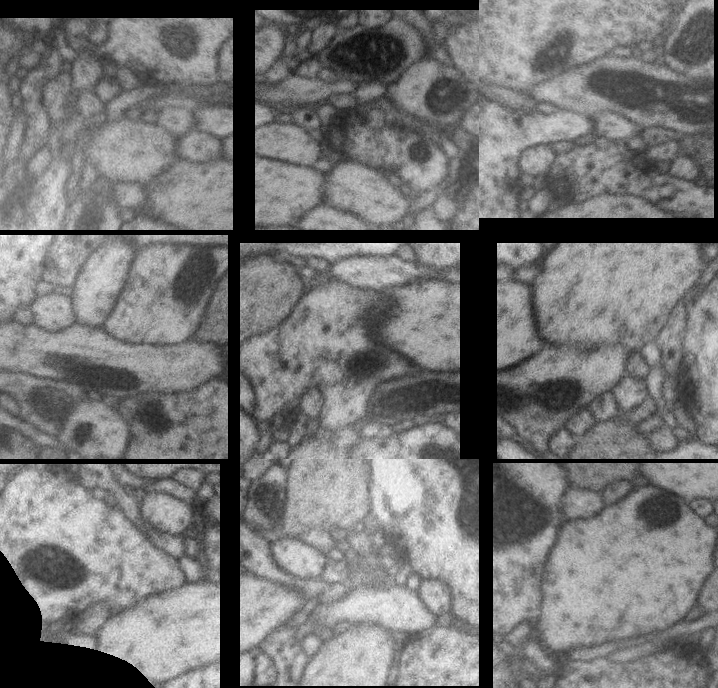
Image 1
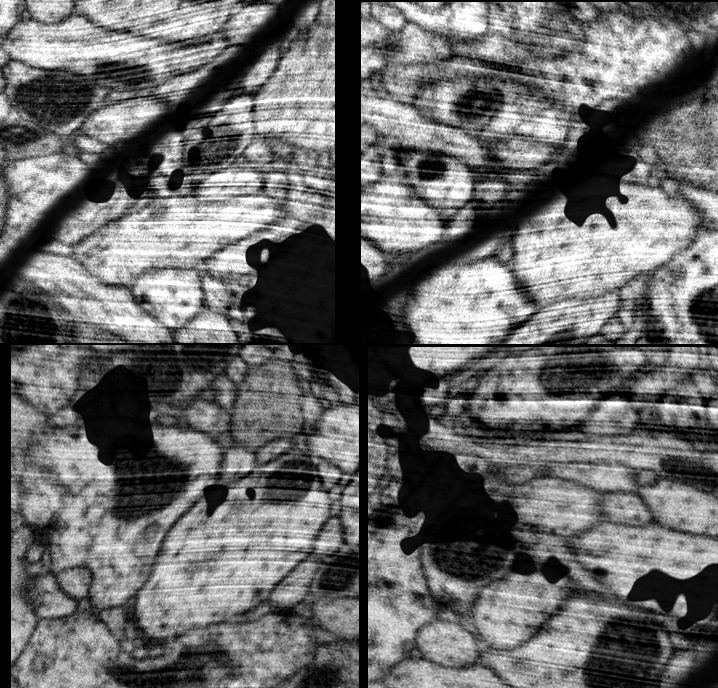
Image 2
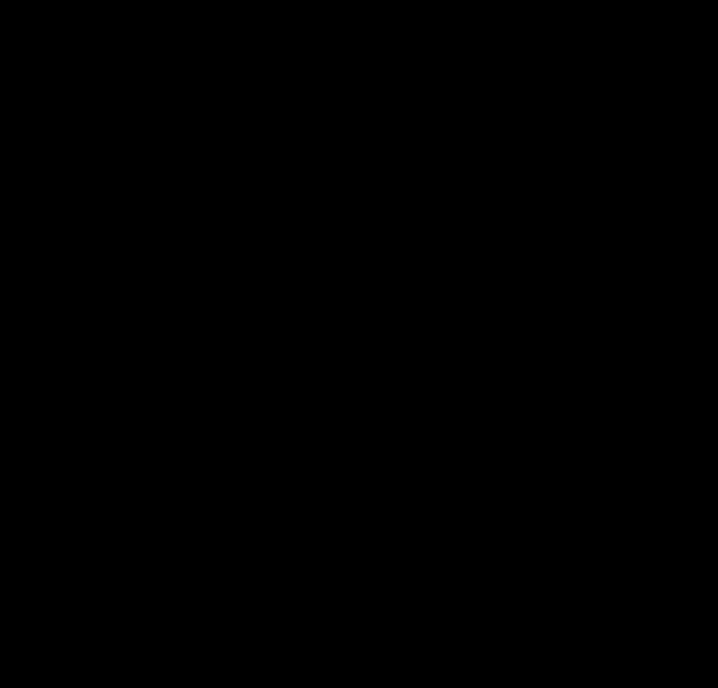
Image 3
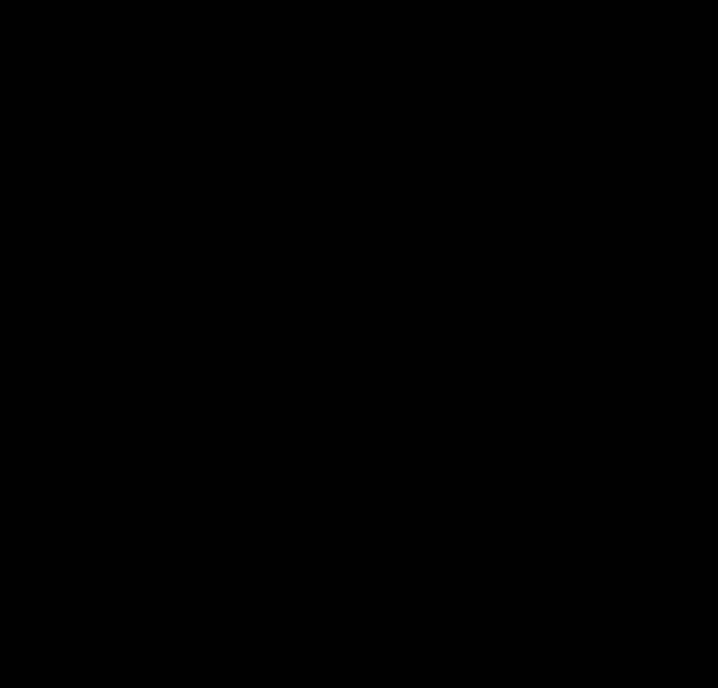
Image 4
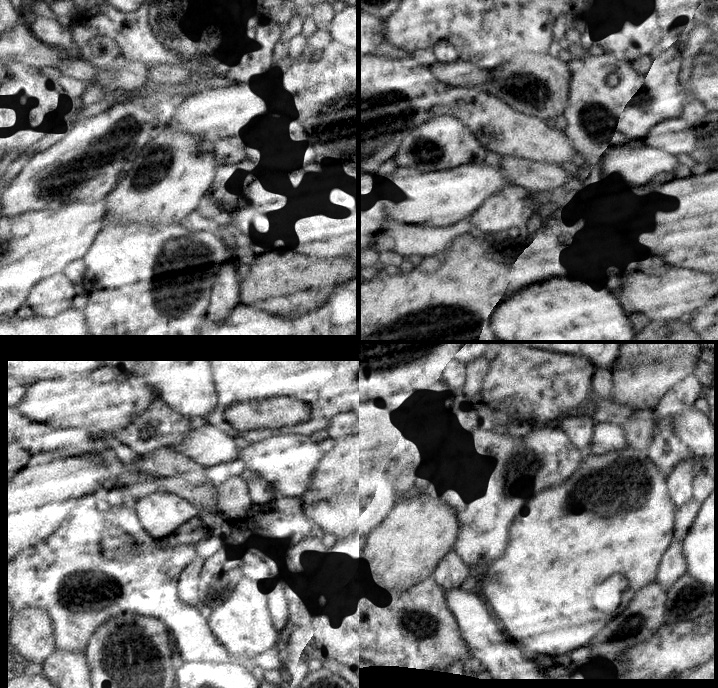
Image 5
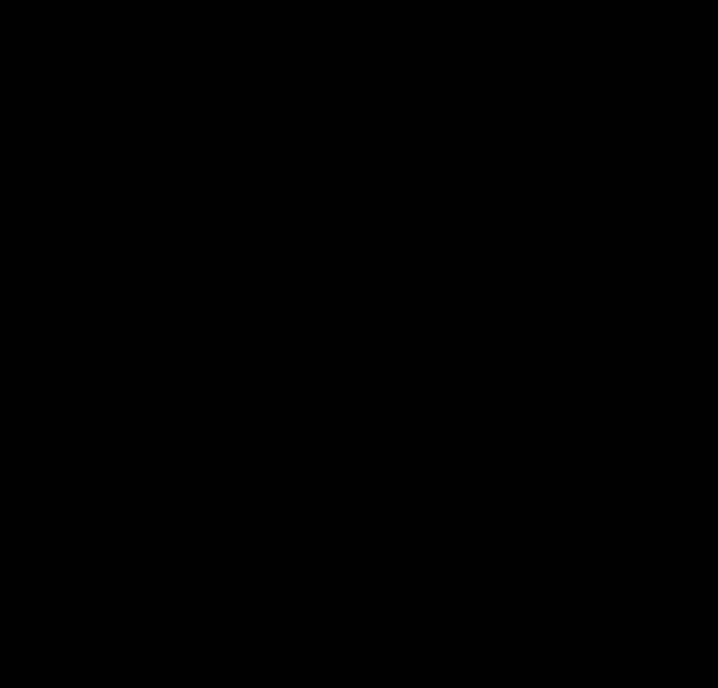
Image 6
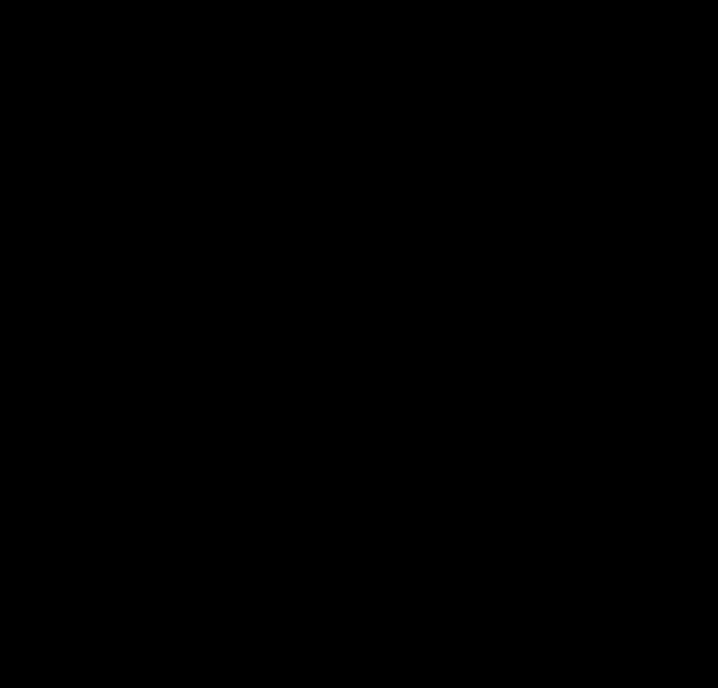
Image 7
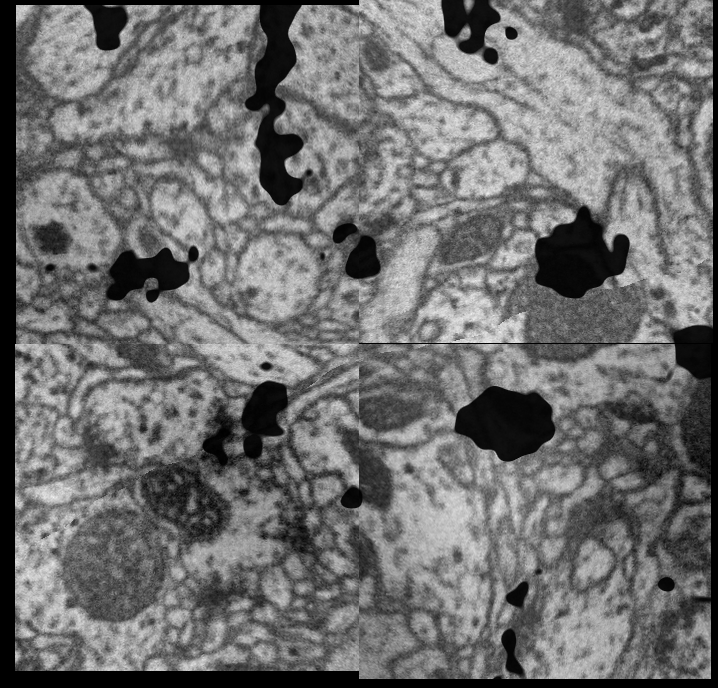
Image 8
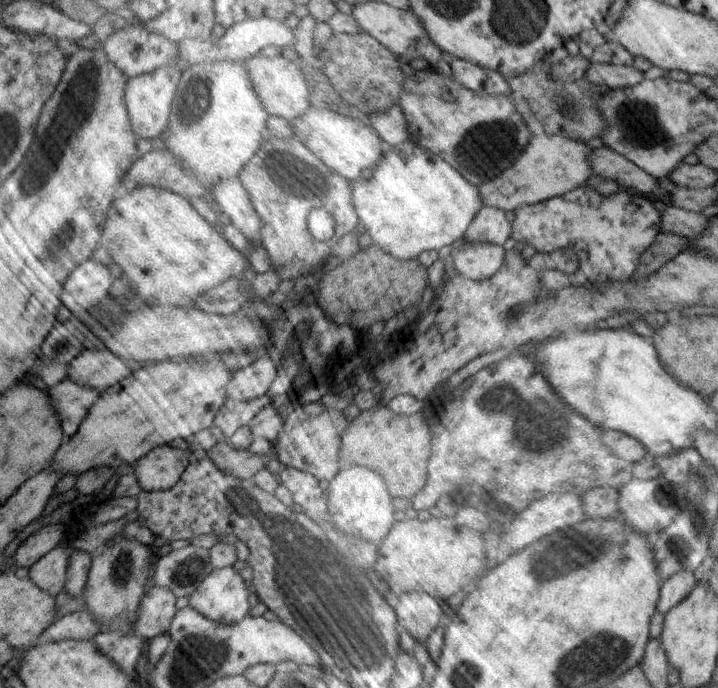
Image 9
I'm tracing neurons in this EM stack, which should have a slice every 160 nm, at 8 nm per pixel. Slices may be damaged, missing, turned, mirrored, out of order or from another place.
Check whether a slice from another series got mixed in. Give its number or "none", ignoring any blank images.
8

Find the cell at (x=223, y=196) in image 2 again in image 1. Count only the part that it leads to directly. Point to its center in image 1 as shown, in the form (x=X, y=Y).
(x=298, y=557)

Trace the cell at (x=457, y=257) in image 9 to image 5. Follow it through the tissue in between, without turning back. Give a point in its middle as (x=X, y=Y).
(x=407, y=239)

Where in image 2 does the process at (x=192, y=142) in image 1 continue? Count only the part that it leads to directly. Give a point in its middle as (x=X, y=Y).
(x=628, y=508)

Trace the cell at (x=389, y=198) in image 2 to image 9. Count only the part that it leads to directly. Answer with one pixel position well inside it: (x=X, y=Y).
(x=551, y=164)

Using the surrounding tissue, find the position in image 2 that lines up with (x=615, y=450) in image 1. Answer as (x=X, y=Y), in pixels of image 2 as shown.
(x=260, y=406)

